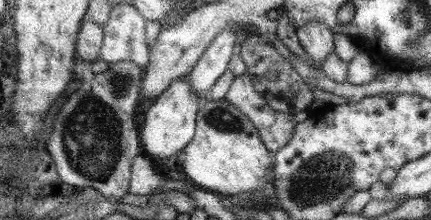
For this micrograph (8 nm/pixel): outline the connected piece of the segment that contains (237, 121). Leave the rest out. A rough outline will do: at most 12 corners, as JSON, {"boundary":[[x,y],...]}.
{"boundary":[[226,99],[206,100],[180,164],[221,196],[275,192],[272,152]]}

